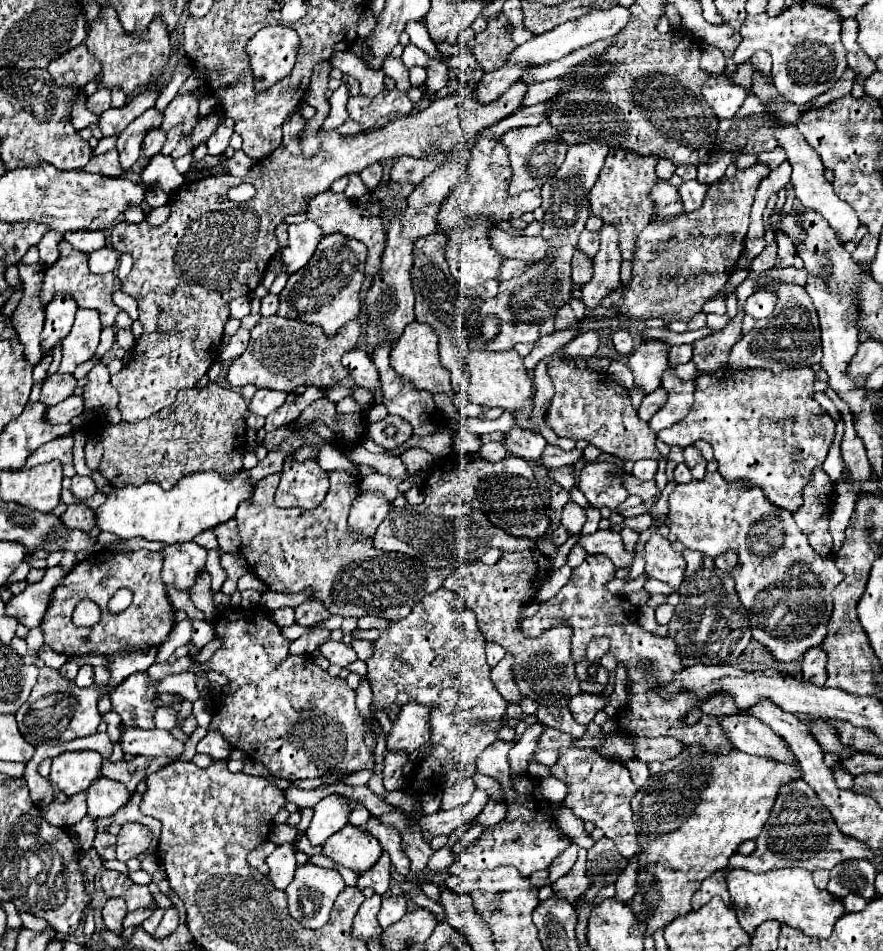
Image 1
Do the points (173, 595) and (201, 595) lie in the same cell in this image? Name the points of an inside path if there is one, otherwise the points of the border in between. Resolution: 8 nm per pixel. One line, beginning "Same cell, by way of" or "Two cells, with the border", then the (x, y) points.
Two cells, with the border (189, 591), (190, 600), (194, 603), (194, 606), (198, 610), (201, 610), (204, 613), (205, 619)

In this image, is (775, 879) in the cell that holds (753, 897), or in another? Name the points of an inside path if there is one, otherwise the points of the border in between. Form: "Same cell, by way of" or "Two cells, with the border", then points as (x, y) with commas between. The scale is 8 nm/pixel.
Same cell, by way of (769, 892)

